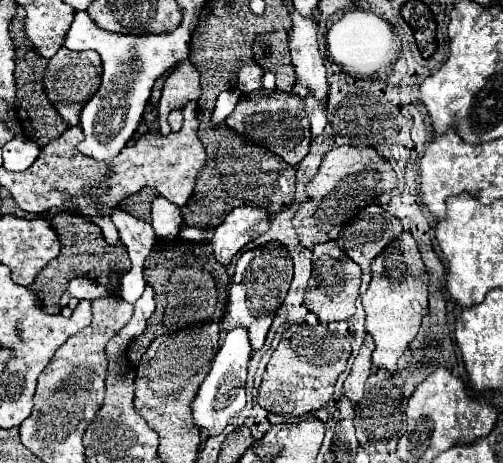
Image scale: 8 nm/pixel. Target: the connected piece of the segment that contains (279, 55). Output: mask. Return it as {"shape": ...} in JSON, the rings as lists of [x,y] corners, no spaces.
{"shape":[[[276,30],[276,32],[264,34],[256,38],[252,50],[254,50],[256,64],[264,72],[276,74],[276,88],[290,92],[296,82],[296,76],[294,76],[294,66],[290,62],[290,54],[288,54],[288,32]]]}

